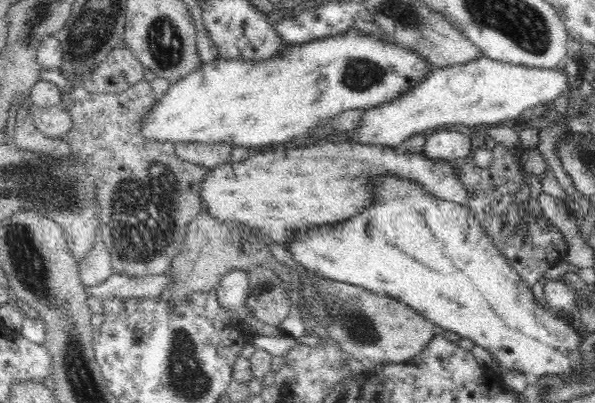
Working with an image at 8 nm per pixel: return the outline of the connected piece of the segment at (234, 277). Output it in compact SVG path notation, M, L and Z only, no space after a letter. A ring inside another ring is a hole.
M234 269L223 275L215 287L215 296L219 305L225 307L226 311L236 314L244 305L246 306L248 292L248 272L242 269Z

